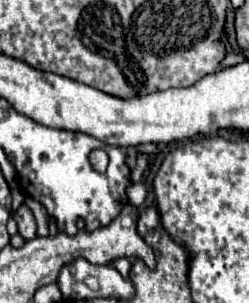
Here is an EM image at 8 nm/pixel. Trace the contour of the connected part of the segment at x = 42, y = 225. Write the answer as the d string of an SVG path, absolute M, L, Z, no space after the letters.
M27 197L24 204L28 206L35 217L37 223L37 236L46 237L49 235L49 216L47 215L46 209L35 199Z

